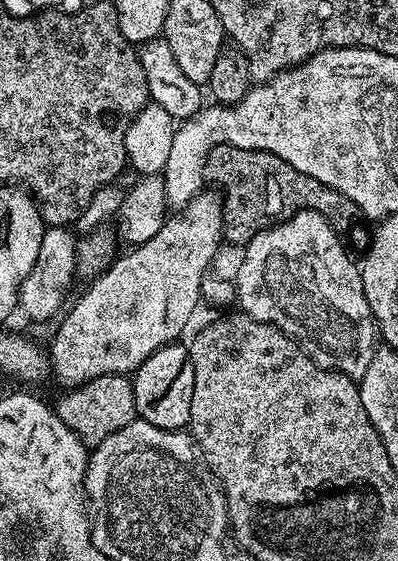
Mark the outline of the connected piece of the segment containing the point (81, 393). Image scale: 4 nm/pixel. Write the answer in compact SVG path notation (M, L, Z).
M128 375L100 376L62 393L55 403L57 417L86 445L96 446L103 438L115 434L115 430L123 430L123 426L138 419L133 381Z

